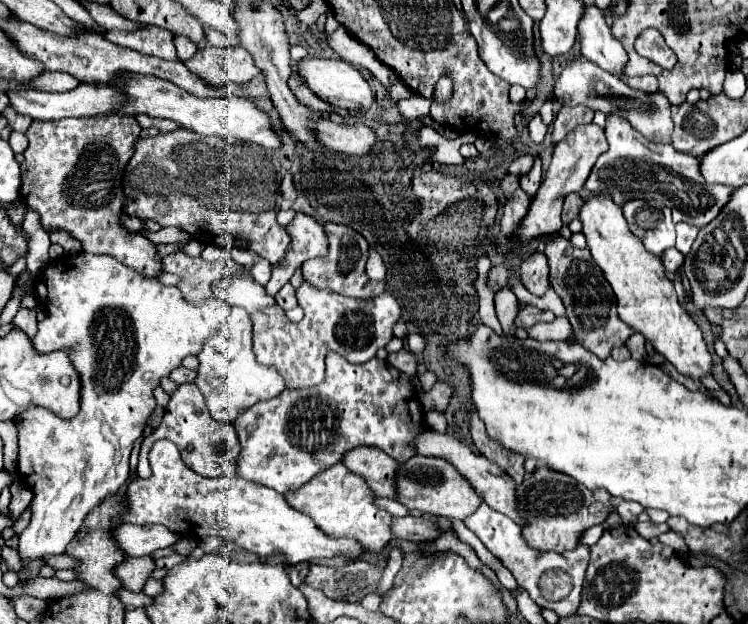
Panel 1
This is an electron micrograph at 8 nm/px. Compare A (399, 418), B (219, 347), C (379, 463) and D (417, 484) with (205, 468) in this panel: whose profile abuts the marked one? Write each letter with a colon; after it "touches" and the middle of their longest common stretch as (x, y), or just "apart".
A: touches (240, 449)
B: touches (207, 408)
C: apart
D: apart

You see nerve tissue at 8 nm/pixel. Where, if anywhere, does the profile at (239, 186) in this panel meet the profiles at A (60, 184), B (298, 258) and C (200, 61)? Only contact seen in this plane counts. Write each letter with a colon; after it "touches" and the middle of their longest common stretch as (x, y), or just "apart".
A: touches (131, 154)
B: touches (290, 241)
C: apart

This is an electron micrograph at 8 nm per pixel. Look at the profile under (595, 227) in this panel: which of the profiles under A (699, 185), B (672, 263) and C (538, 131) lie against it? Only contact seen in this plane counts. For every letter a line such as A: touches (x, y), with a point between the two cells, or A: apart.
A: touches (606, 192)
B: touches (663, 265)
C: apart

